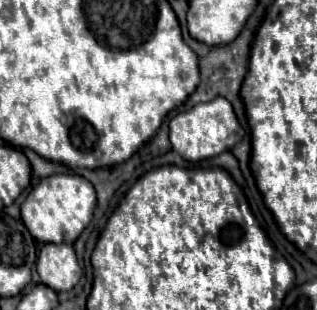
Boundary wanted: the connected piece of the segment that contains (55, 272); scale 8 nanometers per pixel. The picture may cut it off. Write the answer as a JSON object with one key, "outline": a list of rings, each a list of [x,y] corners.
{"outline":[[[43,244],[37,258],[37,272],[41,284],[49,284],[55,292],[71,290],[79,278],[81,268],[71,244]]]}

